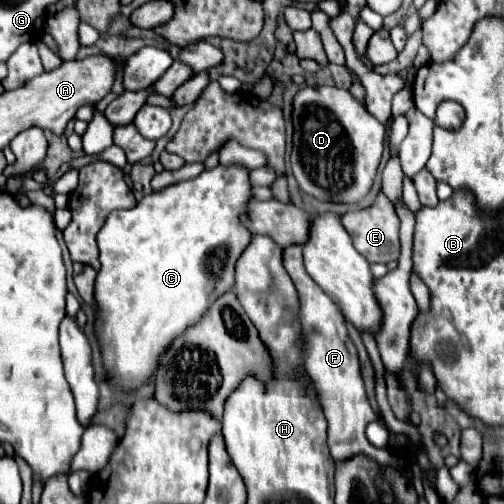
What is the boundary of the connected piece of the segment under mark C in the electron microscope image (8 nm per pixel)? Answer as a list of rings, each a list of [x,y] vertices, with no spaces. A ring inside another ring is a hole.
[[[217,165],[195,179],[179,181],[157,193],[145,195],[133,209],[113,211],[107,217],[97,235],[101,269],[95,281],[95,333],[99,337],[103,363],[109,371],[109,383],[125,401],[129,401],[129,389],[141,387],[145,377],[153,373],[157,353],[161,353],[185,325],[193,325],[217,297],[233,287],[235,261],[253,237],[239,219],[251,199],[253,185],[249,181],[249,169],[243,165]]]

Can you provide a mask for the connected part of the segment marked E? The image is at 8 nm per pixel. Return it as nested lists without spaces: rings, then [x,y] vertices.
[[[379,193],[379,197],[375,199],[375,203],[369,209],[357,209],[357,211],[345,213],[341,217],[341,223],[347,229],[347,233],[351,235],[355,249],[369,263],[387,265],[389,261],[399,259],[399,217],[383,193]]]

